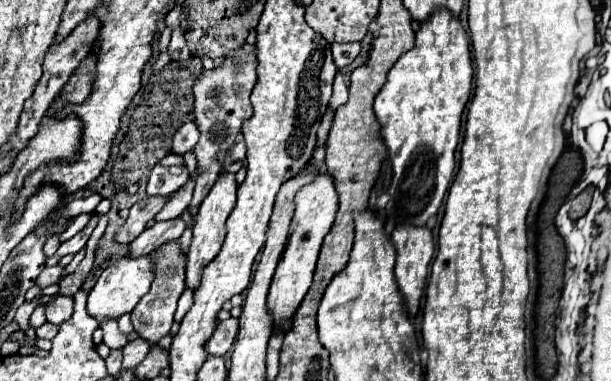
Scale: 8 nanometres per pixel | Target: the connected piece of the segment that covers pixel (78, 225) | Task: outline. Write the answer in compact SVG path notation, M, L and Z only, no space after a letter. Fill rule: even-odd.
M83 213L83 215L73 217L73 221L69 223L69 229L67 229L63 235L59 235L59 237L61 237L61 241L67 241L67 239L75 237L75 233L83 231L83 229L87 227L87 223L89 223L89 219L91 219L91 217L93 217L93 213Z

